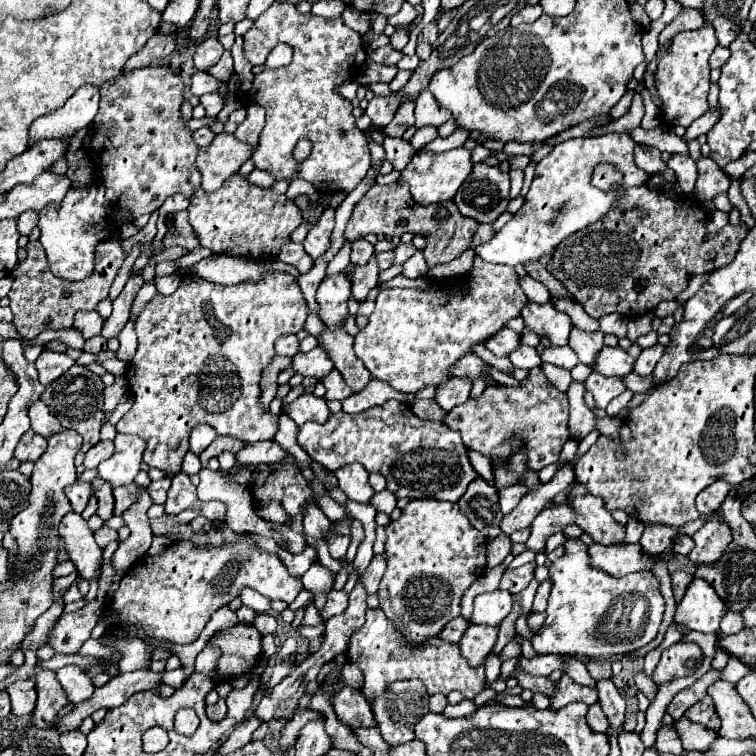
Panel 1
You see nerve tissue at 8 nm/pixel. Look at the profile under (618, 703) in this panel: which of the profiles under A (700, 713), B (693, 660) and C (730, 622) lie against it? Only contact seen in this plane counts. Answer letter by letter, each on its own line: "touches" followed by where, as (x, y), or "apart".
A: apart
B: apart
C: apart

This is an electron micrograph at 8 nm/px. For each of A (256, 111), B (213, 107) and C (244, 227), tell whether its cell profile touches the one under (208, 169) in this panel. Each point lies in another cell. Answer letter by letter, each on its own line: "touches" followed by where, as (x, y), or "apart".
A: touches (243, 140)
B: apart
C: touches (219, 187)

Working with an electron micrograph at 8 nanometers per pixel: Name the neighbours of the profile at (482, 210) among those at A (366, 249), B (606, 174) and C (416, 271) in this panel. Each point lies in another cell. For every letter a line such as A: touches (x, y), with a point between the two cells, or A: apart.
A: apart
B: apart
C: apart

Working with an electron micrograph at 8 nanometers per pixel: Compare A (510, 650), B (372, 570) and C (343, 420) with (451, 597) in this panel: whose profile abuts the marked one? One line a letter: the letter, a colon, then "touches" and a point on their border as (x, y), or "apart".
A: apart
B: touches (383, 573)
C: touches (435, 499)

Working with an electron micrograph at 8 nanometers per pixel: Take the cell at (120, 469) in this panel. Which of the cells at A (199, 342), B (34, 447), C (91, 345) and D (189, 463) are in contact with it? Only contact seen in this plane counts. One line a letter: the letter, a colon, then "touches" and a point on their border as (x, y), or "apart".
A: touches (140, 437)
B: apart
C: apart
D: apart

